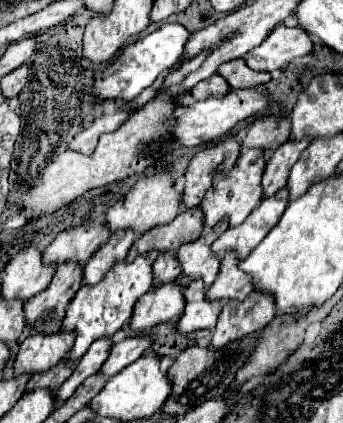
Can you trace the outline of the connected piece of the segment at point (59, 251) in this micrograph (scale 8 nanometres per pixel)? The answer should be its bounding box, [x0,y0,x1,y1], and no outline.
[43,224,111,266]

